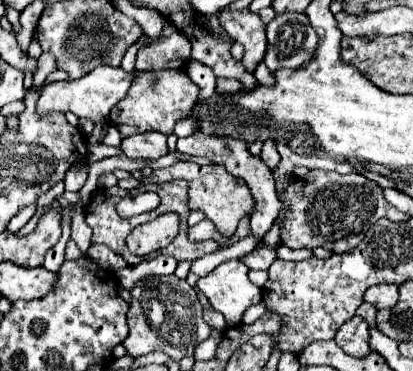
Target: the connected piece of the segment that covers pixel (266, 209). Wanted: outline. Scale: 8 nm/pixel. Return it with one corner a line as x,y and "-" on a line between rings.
194,132
192,136
186,136
186,138
178,138
178,152
208,158
210,162
224,166
232,176
244,178
244,182
248,184
250,194
256,202
256,208
250,214
250,234
260,244
264,240
264,236
270,232
270,228
272,228
272,224
274,224
274,220
280,212
280,200
276,196
276,184
274,184
272,172
264,166
264,162
260,158
252,156
248,152
246,142
242,142
242,140
234,140
234,138
226,138
226,136
206,136
206,134
200,134
200,132

